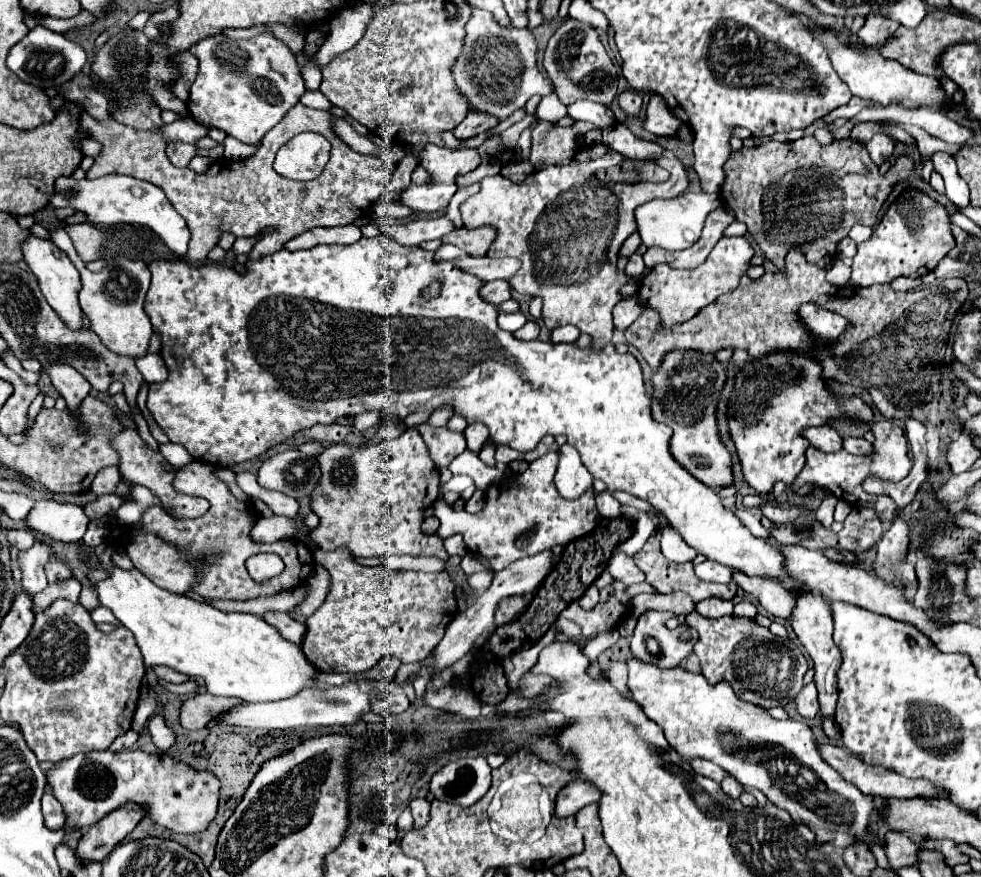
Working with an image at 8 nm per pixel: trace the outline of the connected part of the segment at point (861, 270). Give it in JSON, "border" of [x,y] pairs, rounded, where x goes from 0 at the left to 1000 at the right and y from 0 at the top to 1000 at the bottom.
{"border":[[[927,213],[900,243],[898,252],[890,261],[890,268],[874,279],[867,320],[876,327],[888,327],[892,323],[906,323],[916,314],[939,316],[951,309],[971,282],[973,273],[965,238],[949,227],[943,218]]]}

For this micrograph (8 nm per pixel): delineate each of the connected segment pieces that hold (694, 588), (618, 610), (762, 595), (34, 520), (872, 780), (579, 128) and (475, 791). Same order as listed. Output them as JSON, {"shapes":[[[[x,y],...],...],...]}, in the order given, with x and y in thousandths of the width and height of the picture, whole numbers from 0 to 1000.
{"shapes":[[[[672,601],[666,605],[666,610],[660,615],[660,619],[655,621],[653,628],[647,631],[645,640],[647,644],[657,653],[660,658],[660,665],[664,665],[672,676],[686,676],[686,674],[698,674],[706,681],[708,688],[713,688],[715,683],[723,683],[723,681],[733,681],[733,683],[747,683],[749,678],[749,667],[747,665],[741,665],[741,667],[729,667],[729,665],[717,665],[713,660],[708,660],[708,653],[706,653],[706,642],[684,642],[676,635],[674,626],[672,626],[672,615],[674,615],[674,608],[672,608]]],[[[631,665],[617,669],[617,672],[613,672],[613,685],[609,688],[607,694],[594,697],[590,692],[590,688],[582,688],[582,692],[578,692],[574,697],[574,704],[580,708],[586,708],[592,715],[594,726],[602,729],[615,719],[629,715],[629,710],[641,688],[641,681],[635,674],[637,674],[637,669]]],[[[747,651],[747,662],[766,681],[770,681],[780,697],[802,706],[808,694],[808,681],[806,676],[794,665],[794,660],[788,658],[776,658],[776,656],[759,656],[757,651]]],[[[38,571],[28,587],[28,599],[60,617],[81,617],[89,603],[89,587],[83,578],[56,571]]],[[[835,849],[835,861],[839,863],[839,868],[843,868],[843,872],[847,872],[863,893],[872,895],[880,906],[888,906],[888,909],[929,909],[929,906],[945,906],[945,909],[963,909],[957,906],[957,902],[953,902],[953,897],[949,897],[949,893],[945,893],[943,888],[925,888],[920,884],[914,884],[910,879],[904,879],[900,875],[888,875],[882,872],[874,861],[867,861],[867,856],[859,854],[859,852],[851,852],[851,849]]],[[[545,138],[541,143],[541,177],[539,186],[545,195],[582,184],[588,174],[588,156],[596,152],[594,138],[580,145],[570,145],[562,138]]],[[[472,863],[456,870],[439,886],[439,904],[443,911],[480,920],[501,895],[501,875],[494,863]]]]}

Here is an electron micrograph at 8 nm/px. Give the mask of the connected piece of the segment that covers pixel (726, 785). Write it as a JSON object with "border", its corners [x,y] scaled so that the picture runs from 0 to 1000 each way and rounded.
{"border":[[[741,886],[741,888],[737,888],[737,893],[735,893],[735,900],[743,906],[743,909],[747,909],[747,911],[751,911],[753,906],[755,906],[755,895],[747,888],[747,886]]]}

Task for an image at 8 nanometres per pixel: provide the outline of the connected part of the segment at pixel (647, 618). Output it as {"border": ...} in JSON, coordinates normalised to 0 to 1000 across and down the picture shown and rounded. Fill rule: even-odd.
{"border":[[[657,697],[651,701],[647,719],[643,724],[643,745],[670,761],[690,761],[708,735],[708,719],[694,710],[688,717],[680,717],[678,708],[686,704],[672,697]]]}

